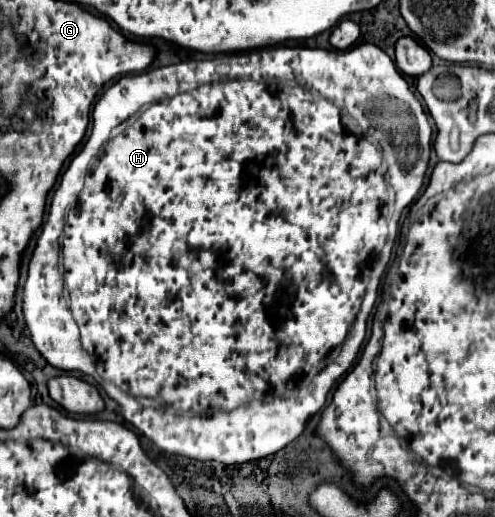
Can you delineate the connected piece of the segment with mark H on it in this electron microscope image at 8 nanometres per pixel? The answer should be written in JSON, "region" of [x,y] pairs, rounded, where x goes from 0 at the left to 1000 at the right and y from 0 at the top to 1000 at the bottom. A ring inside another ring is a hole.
{"region":[[[729,83],[701,99],[566,87],[558,95],[539,91],[487,106],[446,106],[426,118],[374,118],[244,149],[196,195],[176,280],[127,335],[103,389],[99,420],[75,455],[75,478],[46,555],[46,605],[71,671],[107,710],[192,729],[204,752],[244,783],[248,809],[329,872],[402,892],[446,892],[455,899],[495,896],[568,872],[600,849],[616,830],[616,818],[648,795],[665,752],[721,691],[737,656],[733,613],[745,613],[745,602],[756,596],[774,530],[804,462],[812,414],[796,416],[798,385],[822,400],[846,377],[867,315],[871,265],[875,250],[855,203],[806,145],[796,116],[754,83]],[[123,470],[127,532],[119,528]],[[626,723],[636,729],[624,745],[608,749],[612,729]]]}

